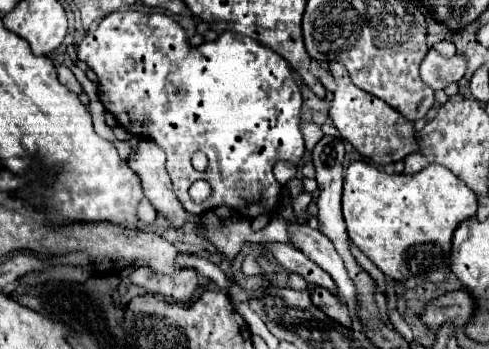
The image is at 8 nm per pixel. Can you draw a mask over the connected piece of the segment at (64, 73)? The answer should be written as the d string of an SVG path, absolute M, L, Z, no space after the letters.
M55 65L55 69L57 69L57 75L59 75L59 81L61 81L69 91L73 91L73 93L81 93L81 91L83 91L81 85L79 85L79 81L75 79L75 75L71 73L71 69L69 69L67 65Z

